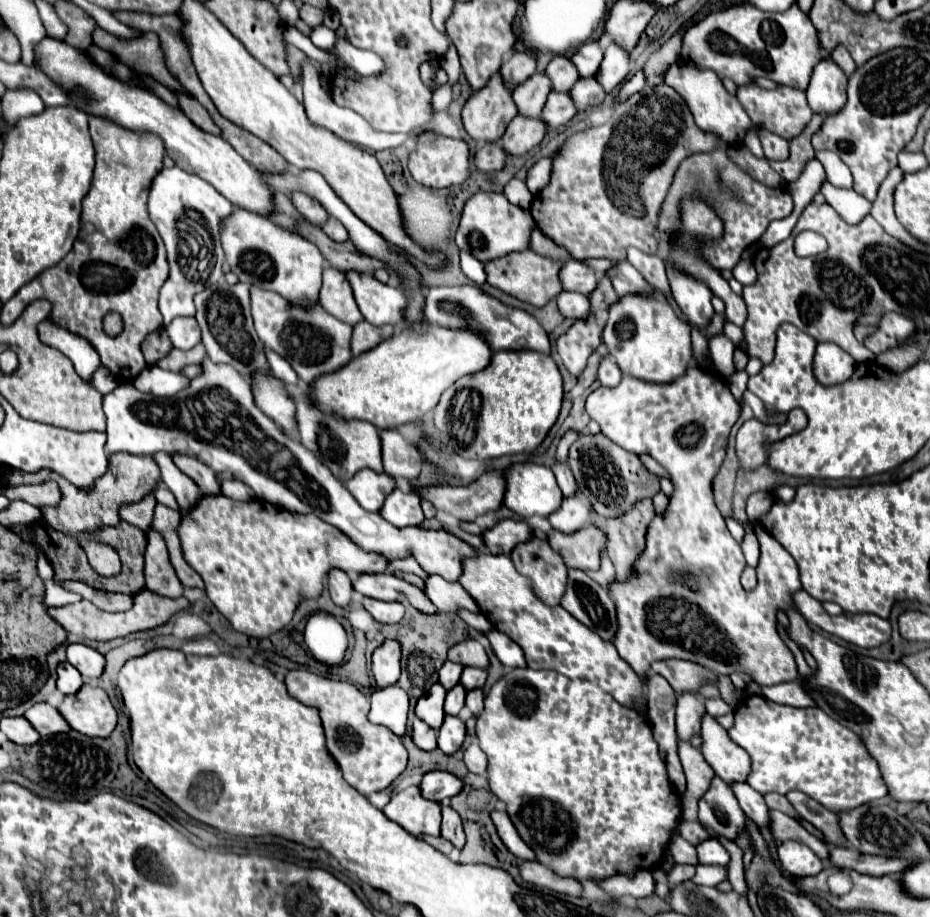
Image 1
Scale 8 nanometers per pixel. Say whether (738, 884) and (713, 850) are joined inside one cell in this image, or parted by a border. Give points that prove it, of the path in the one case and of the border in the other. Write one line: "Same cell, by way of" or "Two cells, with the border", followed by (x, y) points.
Two cells, with the border (717, 839), (726, 848), (727, 852), (730, 855), (730, 863), (728, 867)

